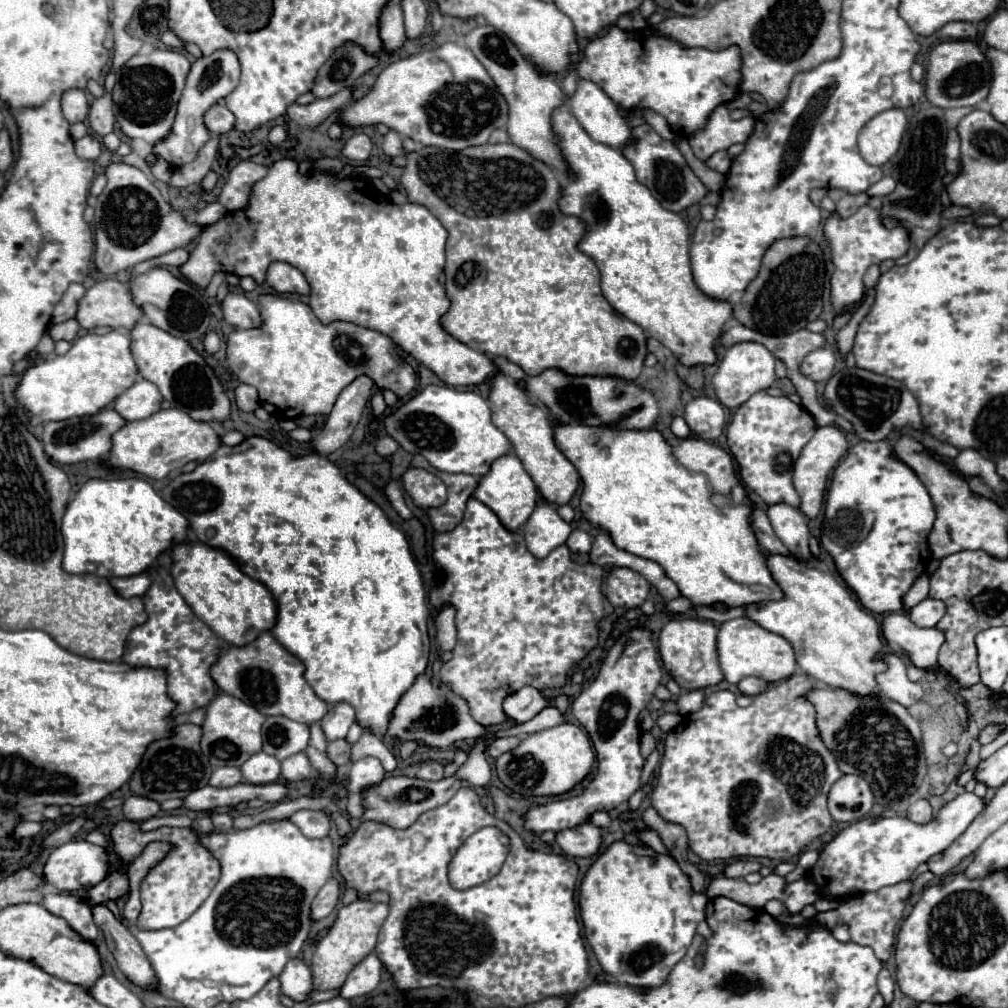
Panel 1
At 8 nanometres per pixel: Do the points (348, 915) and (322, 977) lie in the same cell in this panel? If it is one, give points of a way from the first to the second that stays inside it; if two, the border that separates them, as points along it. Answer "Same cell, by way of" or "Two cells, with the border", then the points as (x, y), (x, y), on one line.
Same cell, by way of (325, 977)

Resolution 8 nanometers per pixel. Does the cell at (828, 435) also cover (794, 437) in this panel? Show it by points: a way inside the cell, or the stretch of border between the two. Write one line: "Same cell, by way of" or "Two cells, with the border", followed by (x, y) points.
Two cells, with the border (798, 508), (800, 496), (797, 490), (795, 490), (792, 481), (793, 468), (797, 458), (800, 456), (801, 450), (814, 436), (815, 430), (818, 427)

